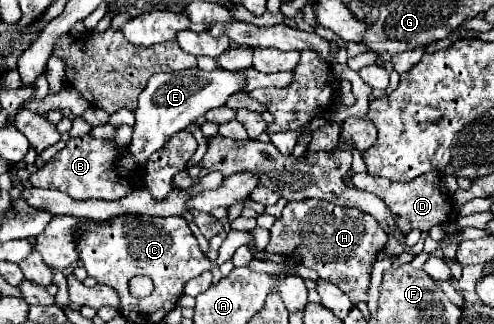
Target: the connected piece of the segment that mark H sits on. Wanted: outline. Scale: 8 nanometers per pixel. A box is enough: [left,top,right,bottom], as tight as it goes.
[266,199,388,303]

